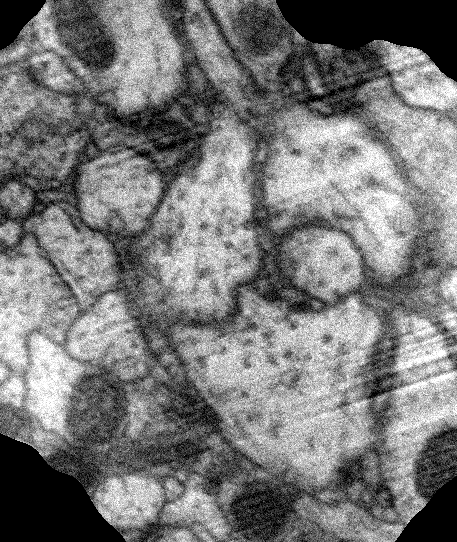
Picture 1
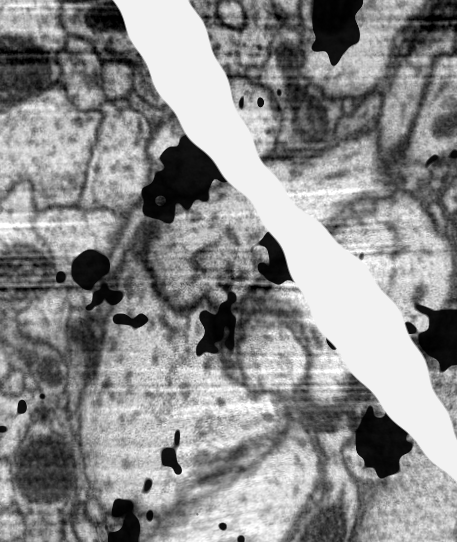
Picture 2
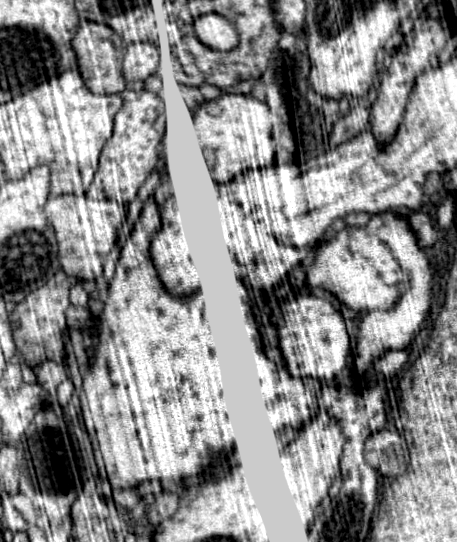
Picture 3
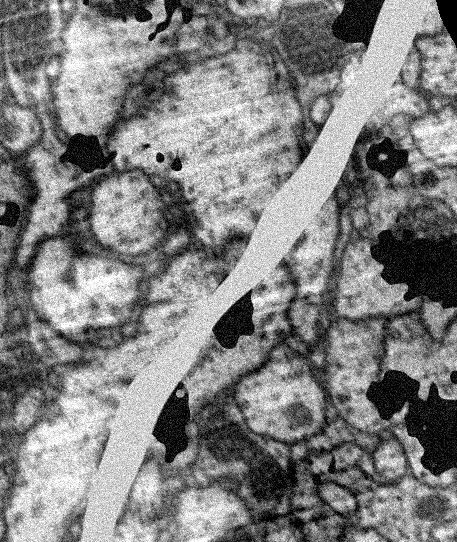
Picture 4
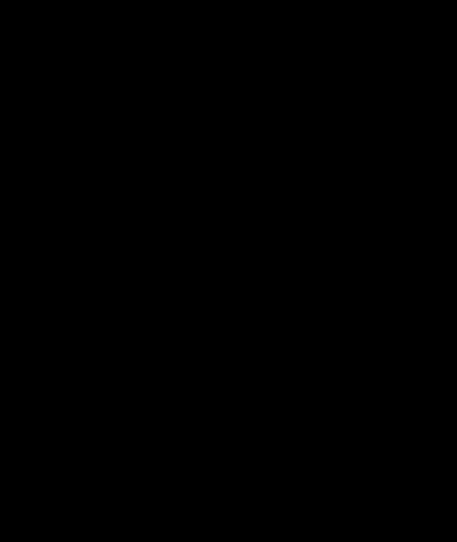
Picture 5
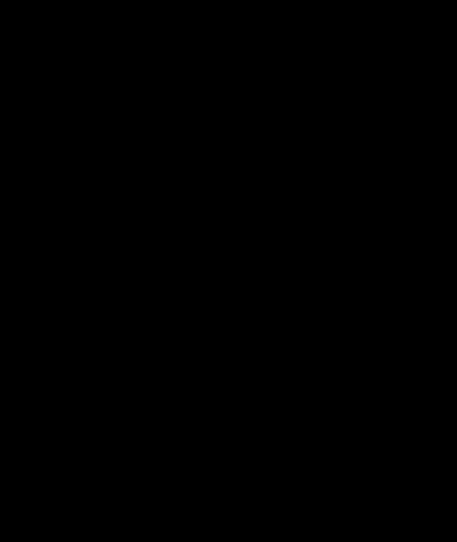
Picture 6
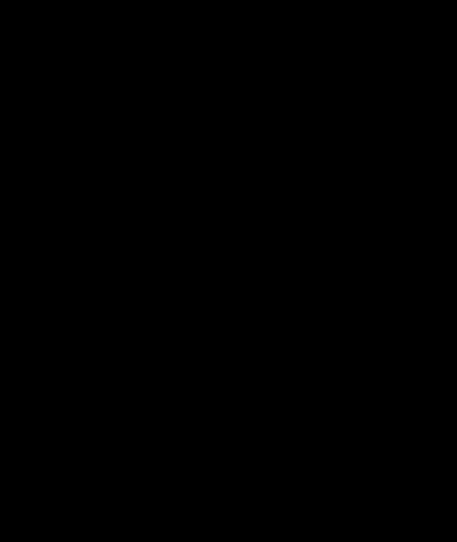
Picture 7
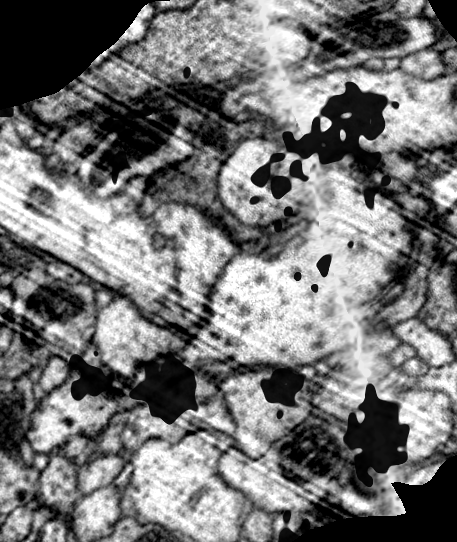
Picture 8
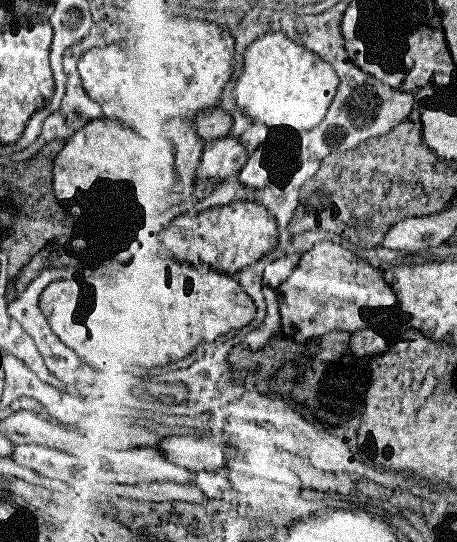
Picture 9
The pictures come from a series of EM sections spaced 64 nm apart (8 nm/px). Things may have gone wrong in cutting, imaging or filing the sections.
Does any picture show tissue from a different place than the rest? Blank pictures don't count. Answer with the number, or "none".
9

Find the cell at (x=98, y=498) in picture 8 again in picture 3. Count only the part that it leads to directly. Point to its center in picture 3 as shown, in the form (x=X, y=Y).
(x=100, y=50)

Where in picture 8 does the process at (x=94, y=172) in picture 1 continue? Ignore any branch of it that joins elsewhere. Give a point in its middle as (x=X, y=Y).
(x=125, y=340)

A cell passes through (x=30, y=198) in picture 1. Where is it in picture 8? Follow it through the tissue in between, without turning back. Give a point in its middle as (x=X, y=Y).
(x=100, y=471)

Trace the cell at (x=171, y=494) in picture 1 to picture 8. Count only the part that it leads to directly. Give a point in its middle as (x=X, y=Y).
(x=416, y=366)

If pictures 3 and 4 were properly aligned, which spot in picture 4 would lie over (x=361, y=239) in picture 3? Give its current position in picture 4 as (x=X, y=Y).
(x=103, y=323)

